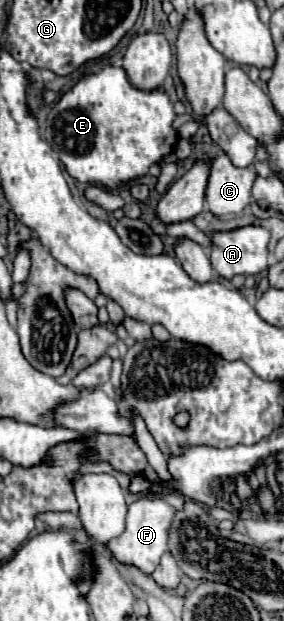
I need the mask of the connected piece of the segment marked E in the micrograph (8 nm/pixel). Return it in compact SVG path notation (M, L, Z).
M106 65L102 71L80 79L70 91L66 91L60 97L60 101L52 107L46 119L46 129L52 149L58 153L66 171L74 179L114 189L118 185L128 187L132 181L144 177L150 165L158 163L164 155L176 149L178 141L176 141L176 131L172 129L174 117L176 117L174 107L164 91L150 91L150 93L140 91L130 85L126 71L122 67Z

